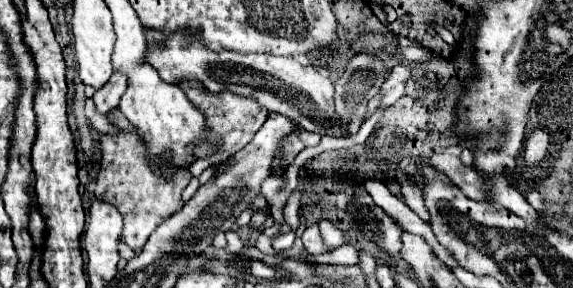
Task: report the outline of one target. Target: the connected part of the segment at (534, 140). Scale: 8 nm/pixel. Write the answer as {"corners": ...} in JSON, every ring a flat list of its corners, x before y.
{"corners":[[534,129,530,137,524,141,524,161,526,167,538,167,538,163,548,155,550,149,550,135,544,133,542,129]]}

